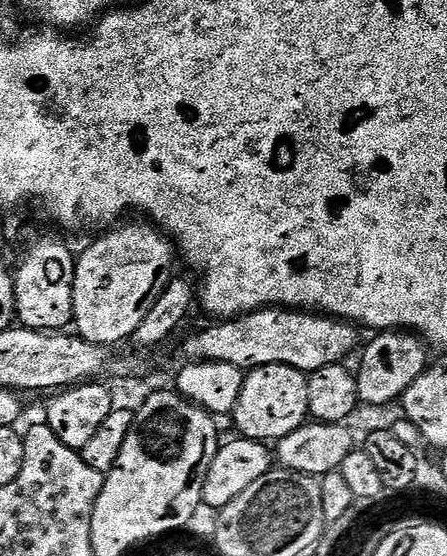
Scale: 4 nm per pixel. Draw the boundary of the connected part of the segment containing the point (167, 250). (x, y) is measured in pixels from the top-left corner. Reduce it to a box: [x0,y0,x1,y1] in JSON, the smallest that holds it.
[73,222,175,345]

